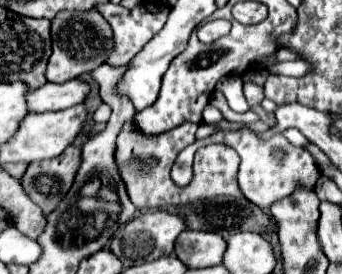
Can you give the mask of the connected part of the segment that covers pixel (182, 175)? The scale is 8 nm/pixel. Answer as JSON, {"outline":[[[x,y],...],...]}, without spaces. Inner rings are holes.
{"outline":[[[240,128],[240,130],[230,130],[230,132],[216,132],[214,136],[204,138],[204,140],[196,140],[188,148],[184,148],[172,166],[172,180],[178,186],[190,184],[190,180],[192,180],[192,158],[194,158],[198,148],[210,146],[210,144],[226,144],[238,152],[238,156],[240,156],[240,172],[238,172],[240,190],[250,202],[254,202],[260,208],[270,208],[274,202],[282,200],[284,196],[294,194],[294,190],[298,186],[300,188],[306,188],[306,186],[314,188],[318,178],[320,178],[320,170],[318,170],[318,166],[314,166],[314,158],[310,156],[308,150],[292,146],[282,134],[274,134],[270,140],[262,140],[258,136],[258,132],[254,132],[250,128]],[[274,148],[282,148],[286,152],[286,158],[282,162],[276,162],[272,158]]]}

